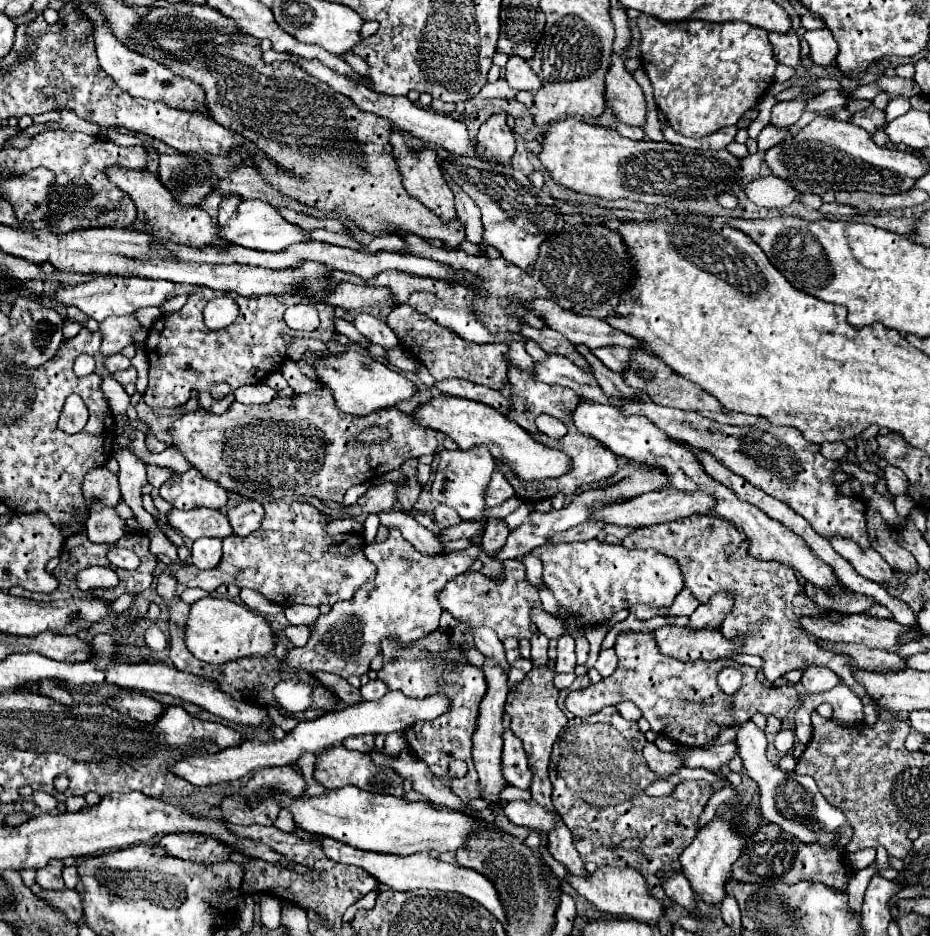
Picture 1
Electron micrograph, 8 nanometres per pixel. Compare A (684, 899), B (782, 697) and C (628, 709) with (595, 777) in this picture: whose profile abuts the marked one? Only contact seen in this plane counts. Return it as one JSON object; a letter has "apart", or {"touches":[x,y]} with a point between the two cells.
{"A":{"touches":[665,892]},"B":{"touches":[589,715]},"C":{"touches":[623,716]}}

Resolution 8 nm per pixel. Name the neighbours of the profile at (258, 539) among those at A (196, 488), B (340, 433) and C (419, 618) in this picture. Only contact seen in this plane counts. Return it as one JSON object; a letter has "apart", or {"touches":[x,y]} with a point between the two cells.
{"A":"apart","B":{"touches":[280,500]},"C":{"touches":[364,582]}}

